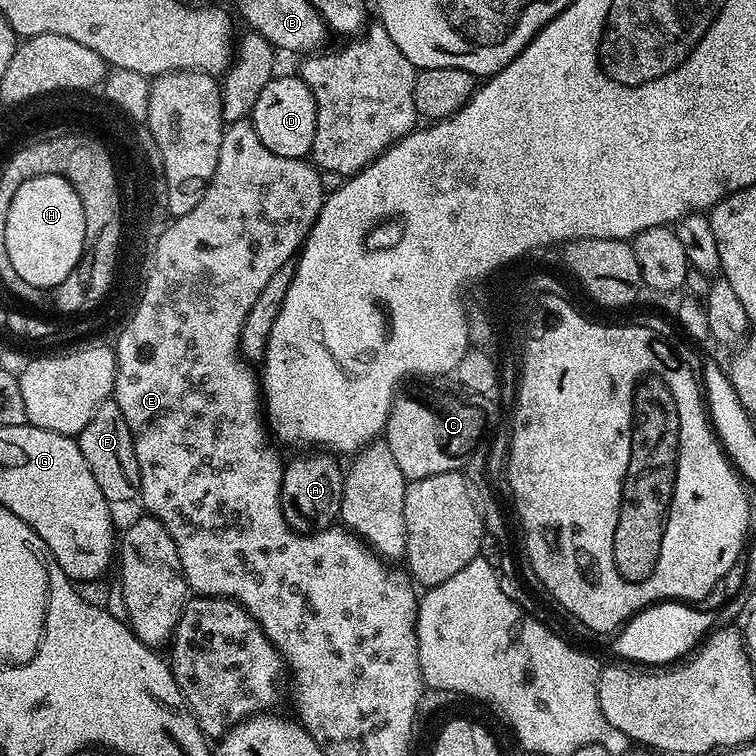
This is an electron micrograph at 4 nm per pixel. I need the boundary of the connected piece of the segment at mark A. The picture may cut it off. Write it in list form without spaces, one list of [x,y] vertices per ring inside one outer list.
[[[308,450],[305,456],[287,461],[282,474],[280,487],[280,505],[286,522],[296,532],[305,534],[320,532],[333,527],[340,515],[342,490],[344,489],[344,472],[335,455],[324,450]]]

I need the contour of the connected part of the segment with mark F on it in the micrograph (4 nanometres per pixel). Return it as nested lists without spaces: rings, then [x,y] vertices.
[[[109,398],[94,410],[94,418],[86,422],[80,432],[78,443],[82,450],[82,458],[86,458],[86,466],[90,466],[90,474],[94,474],[94,482],[98,482],[98,490],[108,499],[109,505],[124,504],[127,500],[136,500],[140,495],[140,471],[138,458],[134,454],[134,442],[130,434],[130,426],[126,426],[126,418],[122,418],[122,410],[118,410],[116,401]]]

